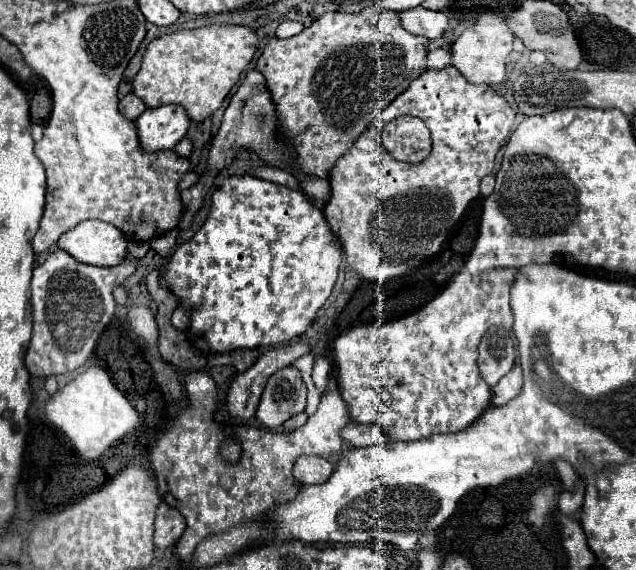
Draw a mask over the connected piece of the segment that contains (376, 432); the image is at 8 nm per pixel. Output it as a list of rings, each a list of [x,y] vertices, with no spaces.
[[[347,423],[341,429],[341,437],[353,445],[353,447],[367,447],[367,445],[383,445],[389,441],[387,433],[377,425],[359,425],[359,423]]]

